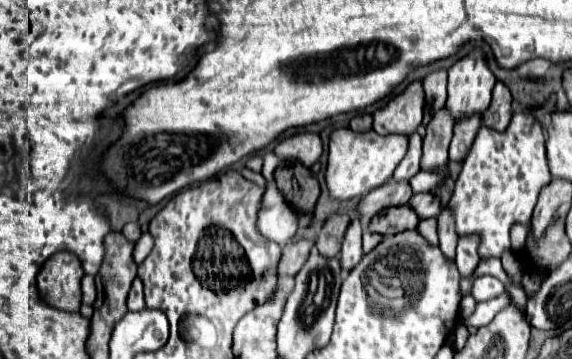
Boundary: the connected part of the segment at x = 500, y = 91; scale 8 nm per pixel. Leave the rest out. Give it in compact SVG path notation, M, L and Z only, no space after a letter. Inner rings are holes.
M497 83L493 89L493 99L483 115L483 123L499 133L503 133L511 121L513 115L513 105L511 105L511 93L503 83Z

